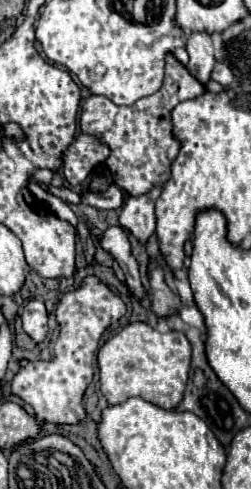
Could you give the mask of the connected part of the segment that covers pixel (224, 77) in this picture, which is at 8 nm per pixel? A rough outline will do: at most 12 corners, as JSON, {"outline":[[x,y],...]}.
{"outline":[[224,58],[216,62],[211,80],[222,86],[234,82],[230,66],[226,66]]}

